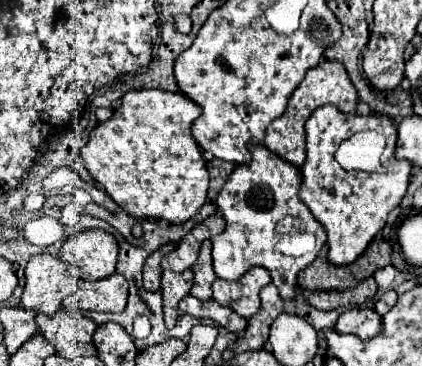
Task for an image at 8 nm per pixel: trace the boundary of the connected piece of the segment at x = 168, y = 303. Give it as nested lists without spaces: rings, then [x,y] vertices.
[[[165,270],[161,276],[161,294],[163,294],[163,312],[165,312],[165,324],[167,328],[173,328],[179,318],[179,300],[185,298],[193,286],[194,274],[191,270],[185,270],[181,274]]]

